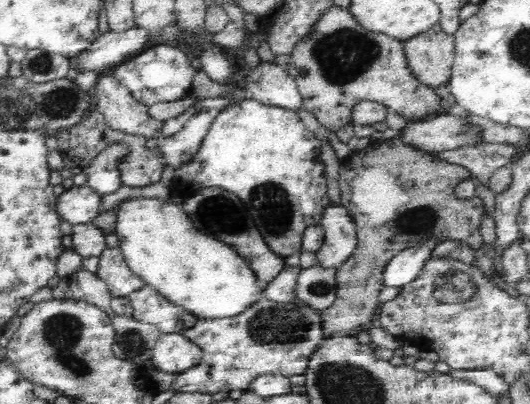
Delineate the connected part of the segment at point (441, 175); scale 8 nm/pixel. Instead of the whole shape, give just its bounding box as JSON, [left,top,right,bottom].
[321,137,485,339]

